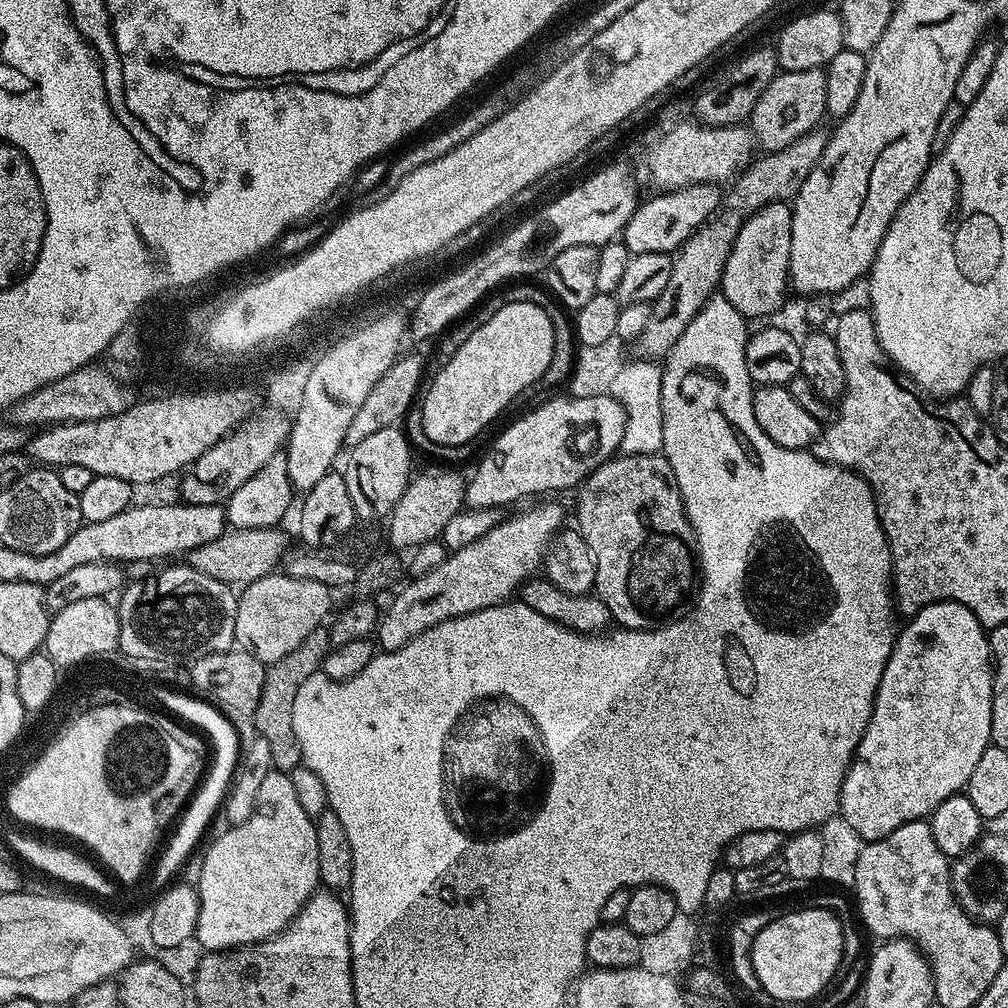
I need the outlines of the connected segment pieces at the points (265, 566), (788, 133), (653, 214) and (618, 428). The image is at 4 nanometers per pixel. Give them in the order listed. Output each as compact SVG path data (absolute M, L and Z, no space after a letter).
M279 527L226 530L221 536L214 538L214 542L206 542L206 546L198 546L193 552L187 553L186 560L191 567L218 582L229 586L243 586L263 576L273 575L279 569L276 568L279 564L281 567L289 549L287 550L288 536L280 531Z
M816 68L810 70L794 70L793 72L781 71L770 82L770 86L766 86L766 90L762 94L762 98L758 98L758 102L754 106L750 117L750 131L754 137L755 143L760 144L765 153L777 152L786 146L790 146L790 142L794 142L798 138L802 138L806 133L812 131L821 123L820 119L825 119L826 113L826 78L824 77L824 68Z
M691 184L673 192L652 194L648 201L645 199L638 204L629 221L626 222L622 233L622 242L626 246L628 253L633 256L638 254L658 254L659 252L675 253L699 228L707 224L716 215L721 204L721 189L714 184Z
M563 394L557 400L548 400L497 434L476 473L467 477L465 505L504 510L507 504L516 504L527 496L540 498L543 492L575 489L593 470L617 455L625 426L623 406L612 395L576 398Z

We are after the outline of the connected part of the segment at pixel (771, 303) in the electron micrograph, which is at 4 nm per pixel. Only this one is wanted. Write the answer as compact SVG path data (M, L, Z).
M787 203L767 204L745 220L734 238L734 246L726 258L726 266L722 270L719 291L746 318L752 316L772 316L784 304L784 295L789 295L790 281L790 234L792 233L792 210Z

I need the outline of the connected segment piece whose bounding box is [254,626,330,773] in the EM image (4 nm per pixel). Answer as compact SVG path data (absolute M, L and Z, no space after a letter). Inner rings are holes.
M321 626L309 634L305 640L286 658L278 658L278 662L267 665L262 686L262 698L258 698L258 710L254 717L255 731L266 742L270 742L270 758L275 771L291 773L293 768L302 764L302 753L296 737L296 699L298 690L304 686L306 678L315 677L321 671L325 656L330 651L330 632Z

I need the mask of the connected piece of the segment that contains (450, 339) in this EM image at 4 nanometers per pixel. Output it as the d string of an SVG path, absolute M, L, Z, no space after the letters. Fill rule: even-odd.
M516 282L511 286L505 287L503 290L495 293L496 301L492 298L485 299L483 302L477 304L474 309L474 314L467 318L461 319L455 326L448 328L446 332L439 337L438 343L440 345L436 348L436 353L433 354L424 366L425 385L432 384L434 378L438 374L438 370L442 370L442 366L446 366L446 362L450 362L450 358L454 358L454 353L457 352L458 346L462 346L462 342L466 342L466 338L470 338L470 334L474 334L474 330L478 326L490 322L490 318L494 318L498 305L509 304L510 302L534 302L538 306L542 306L542 310L546 310L546 318L550 318L550 322L554 326L554 354L550 358L550 366L548 367L548 375L546 377L547 383L562 385L572 375L573 364L576 361L578 341L574 335L574 324L570 319L569 313L543 287L535 288L534 285L528 284L532 282Z

